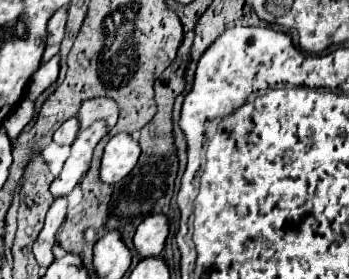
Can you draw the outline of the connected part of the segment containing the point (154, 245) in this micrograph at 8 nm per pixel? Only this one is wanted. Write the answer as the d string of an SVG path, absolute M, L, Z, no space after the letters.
M153 214L153 216L147 216L135 236L133 236L133 246L135 246L135 252L141 256L141 258L153 258L153 256L159 256L163 252L163 246L165 246L165 238L169 234L169 224L167 224L167 218L163 214Z

